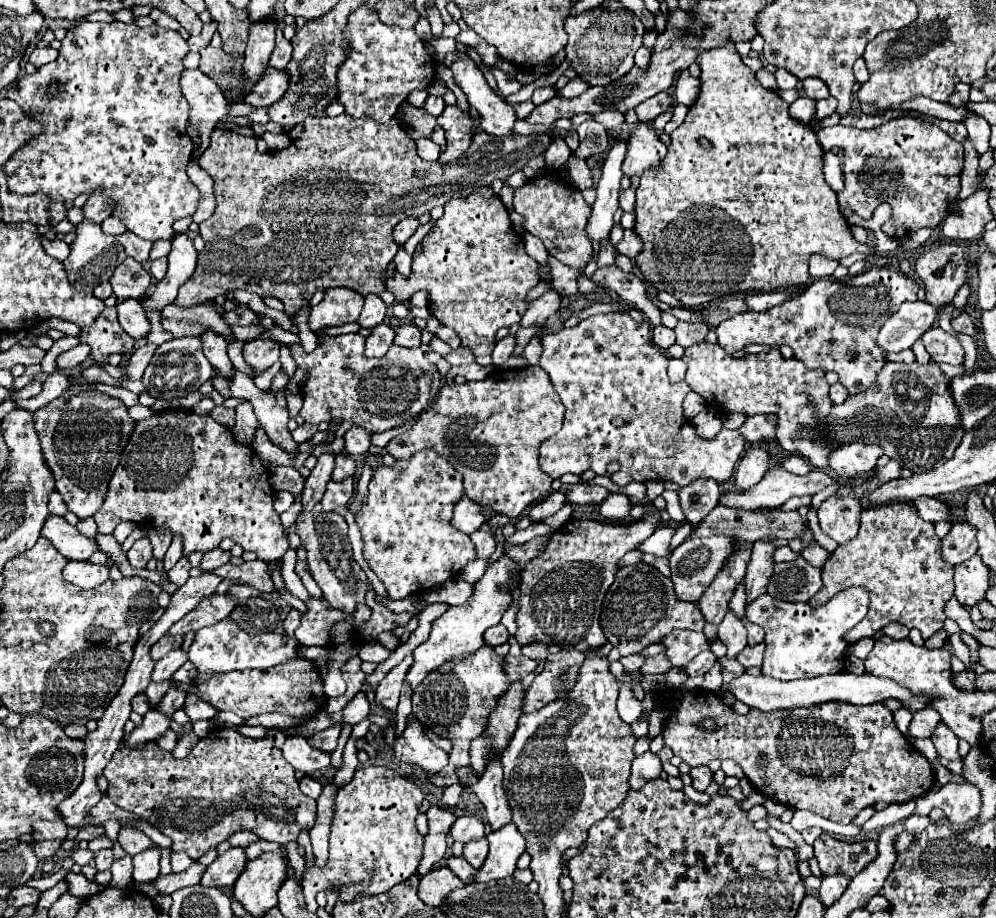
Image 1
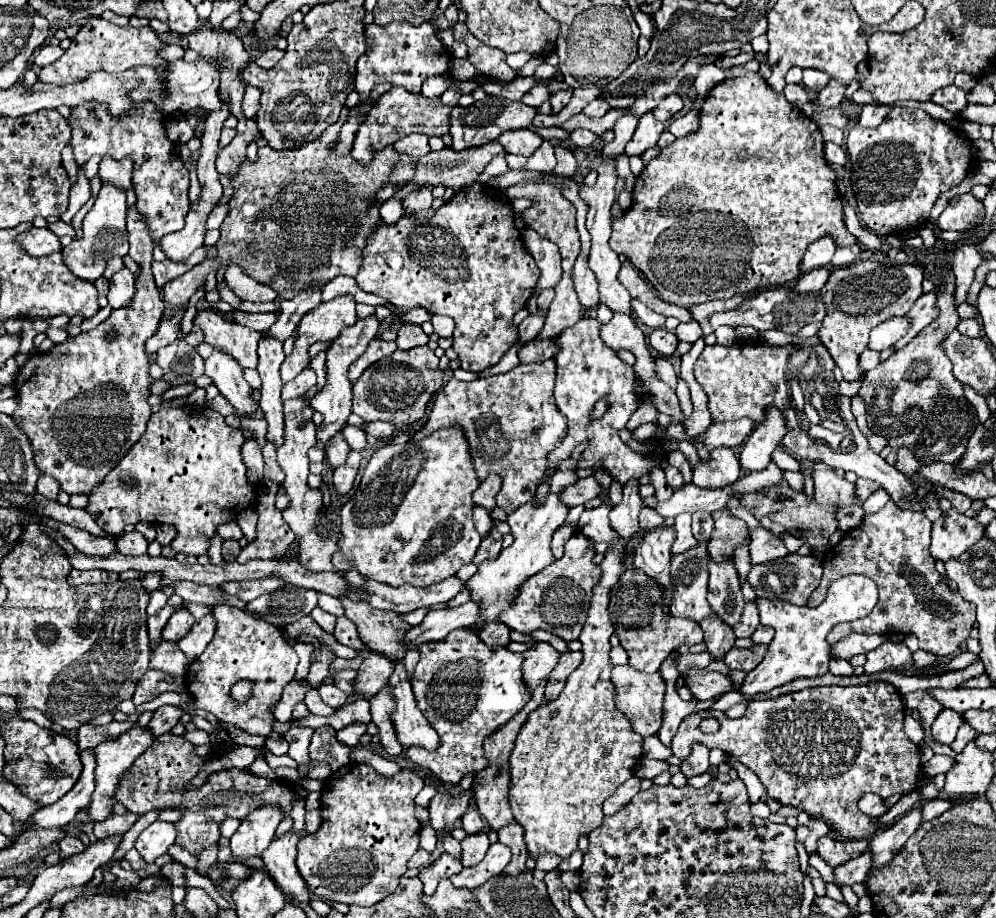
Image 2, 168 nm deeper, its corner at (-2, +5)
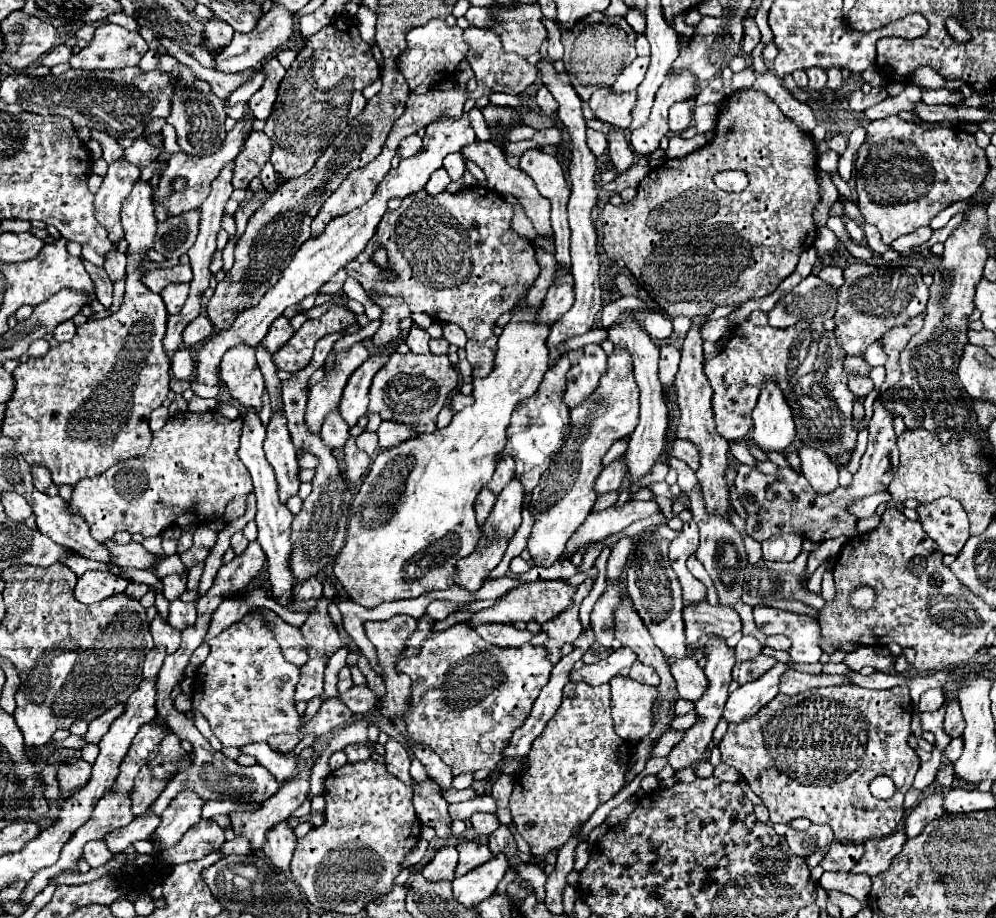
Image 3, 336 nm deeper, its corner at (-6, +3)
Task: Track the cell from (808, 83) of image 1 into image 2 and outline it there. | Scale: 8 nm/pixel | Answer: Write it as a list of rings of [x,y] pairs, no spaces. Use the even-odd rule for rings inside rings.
[[[806,69],[804,71],[804,85],[810,89],[810,91],[820,91],[826,87],[826,83],[830,81],[830,77],[822,71],[816,71],[816,69]]]

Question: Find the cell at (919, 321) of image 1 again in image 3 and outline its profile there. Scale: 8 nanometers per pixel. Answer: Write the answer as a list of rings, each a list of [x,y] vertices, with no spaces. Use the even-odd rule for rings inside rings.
[[[874,341],[874,343],[866,349],[864,359],[866,359],[872,367],[884,365],[884,363],[886,363],[886,351],[882,351],[882,343],[880,343],[880,341]]]

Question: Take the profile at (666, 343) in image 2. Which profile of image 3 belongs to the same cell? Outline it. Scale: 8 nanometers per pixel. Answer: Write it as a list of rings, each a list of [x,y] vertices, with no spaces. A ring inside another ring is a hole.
[[[662,345],[660,347],[660,381],[664,389],[670,389],[674,385],[674,375],[678,371],[680,363],[680,351],[674,345]]]

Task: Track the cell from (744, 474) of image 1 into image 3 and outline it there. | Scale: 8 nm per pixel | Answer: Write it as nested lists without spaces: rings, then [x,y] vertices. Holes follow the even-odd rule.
[[[768,381],[762,387],[752,419],[752,445],[762,451],[784,451],[794,441],[796,429],[792,411],[774,381]]]

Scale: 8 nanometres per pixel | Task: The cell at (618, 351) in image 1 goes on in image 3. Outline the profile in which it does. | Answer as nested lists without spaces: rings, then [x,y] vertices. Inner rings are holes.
[[[584,345],[582,359],[570,367],[566,373],[566,391],[564,391],[564,403],[568,409],[578,407],[578,403],[584,403],[594,389],[598,387],[598,379],[606,373],[608,355],[600,345]]]

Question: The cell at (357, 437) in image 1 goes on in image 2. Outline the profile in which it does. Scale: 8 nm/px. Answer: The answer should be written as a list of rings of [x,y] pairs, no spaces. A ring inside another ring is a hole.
[[[374,421],[374,423],[368,425],[366,431],[368,431],[368,435],[372,435],[372,437],[376,437],[380,441],[386,441],[386,439],[390,439],[394,435],[396,427],[390,425],[390,423],[384,423],[384,421]]]

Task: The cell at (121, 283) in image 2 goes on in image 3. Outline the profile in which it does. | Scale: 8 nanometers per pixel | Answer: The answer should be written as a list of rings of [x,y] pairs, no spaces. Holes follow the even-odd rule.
[[[110,251],[106,255],[106,263],[104,263],[104,269],[108,273],[108,277],[116,283],[120,279],[124,279],[126,275],[126,255],[120,253],[120,251]]]

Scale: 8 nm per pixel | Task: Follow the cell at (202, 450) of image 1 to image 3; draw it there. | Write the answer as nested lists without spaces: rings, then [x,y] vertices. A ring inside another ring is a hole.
[[[216,411],[186,413],[182,417],[170,417],[166,425],[154,433],[152,445],[144,457],[134,457],[110,467],[106,473],[82,479],[74,485],[74,495],[68,501],[72,511],[82,515],[96,541],[106,541],[118,531],[142,533],[144,537],[160,535],[168,527],[200,525],[210,519],[222,519],[224,507],[236,495],[246,495],[252,489],[250,473],[238,459],[242,419],[226,419]]]

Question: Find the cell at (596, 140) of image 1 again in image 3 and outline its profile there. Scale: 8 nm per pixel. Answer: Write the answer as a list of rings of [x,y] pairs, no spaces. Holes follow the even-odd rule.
[[[608,87],[598,89],[590,97],[590,109],[596,119],[612,123],[620,129],[628,129],[630,125],[630,111],[636,105],[636,91],[632,93],[614,93]]]

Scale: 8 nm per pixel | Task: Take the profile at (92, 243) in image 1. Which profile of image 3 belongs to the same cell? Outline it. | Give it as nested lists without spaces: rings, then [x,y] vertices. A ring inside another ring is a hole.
[[[116,161],[108,167],[100,191],[96,193],[96,219],[108,231],[108,239],[118,245],[124,239],[124,227],[120,221],[122,203],[128,199],[134,183],[140,179],[138,167]]]

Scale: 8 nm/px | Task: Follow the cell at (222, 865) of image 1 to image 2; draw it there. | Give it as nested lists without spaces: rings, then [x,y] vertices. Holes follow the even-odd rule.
[[[262,805],[240,821],[240,827],[230,839],[236,861],[258,857],[272,841],[278,823],[284,819],[280,805]]]

